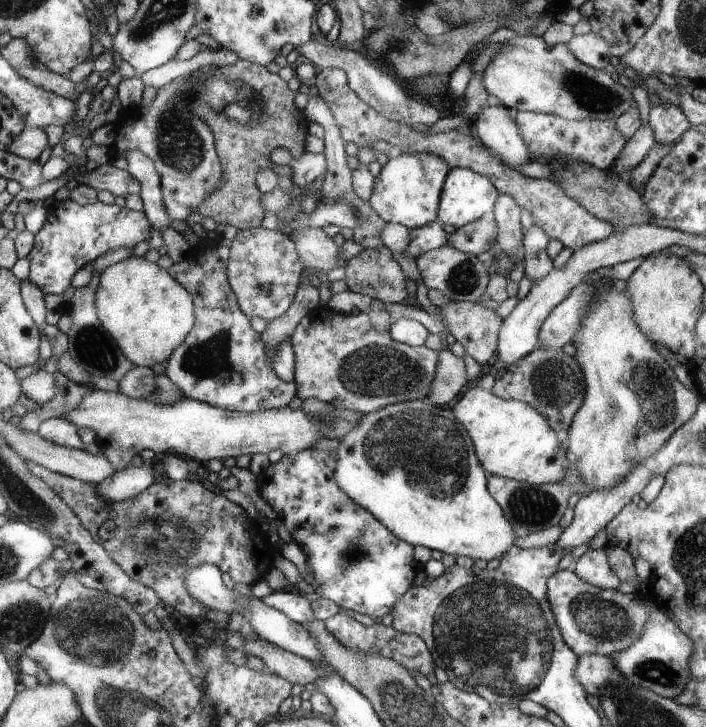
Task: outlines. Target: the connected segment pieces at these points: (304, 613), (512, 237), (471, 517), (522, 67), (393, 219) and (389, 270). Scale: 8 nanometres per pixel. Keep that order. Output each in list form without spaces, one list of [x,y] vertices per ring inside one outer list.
[[[272,591],[263,600],[269,607],[283,612],[290,620],[298,624],[306,625],[315,619],[311,602],[300,592]]]
[[[500,194],[492,210],[497,222],[496,248],[513,261],[514,268],[525,260],[523,250],[523,229],[520,223],[520,208],[508,195]]]
[[[424,399],[394,403],[393,405],[388,405],[377,411],[365,414],[360,419],[359,425],[339,440],[340,445],[335,450],[337,452],[337,467],[335,468],[337,483],[362,508],[369,509],[383,525],[386,525],[390,532],[394,533],[394,536],[401,538],[414,547],[422,545],[430,550],[440,550],[444,554],[452,554],[454,557],[470,557],[474,561],[486,560],[486,562],[494,560],[494,558],[500,560],[504,555],[508,554],[509,548],[516,544],[517,533],[514,532],[512,523],[505,516],[504,509],[489,491],[489,474],[485,471],[481,461],[478,460],[473,439],[465,425],[457,419],[452,410],[435,407]]]
[[[535,36],[510,38],[504,43],[508,47],[496,54],[484,70],[483,83],[491,99],[510,110],[556,115],[571,121],[616,121],[637,106],[628,88],[614,81],[605,69],[579,61],[566,43],[548,46],[542,37]]]
[[[397,151],[375,176],[375,185],[369,198],[370,206],[385,223],[398,223],[409,229],[433,223],[438,214],[445,179],[451,170],[449,163],[437,154]]]
[[[388,248],[384,251],[366,249],[362,254],[350,258],[344,267],[349,290],[383,303],[406,301],[406,279],[398,263],[391,257],[391,252]]]

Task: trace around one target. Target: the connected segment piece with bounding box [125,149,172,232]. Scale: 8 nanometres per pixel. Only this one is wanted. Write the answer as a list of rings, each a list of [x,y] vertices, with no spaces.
[[[134,149],[126,151],[127,171],[141,184],[139,196],[143,202],[143,212],[155,228],[164,230],[172,222],[163,203],[161,178],[153,160]]]

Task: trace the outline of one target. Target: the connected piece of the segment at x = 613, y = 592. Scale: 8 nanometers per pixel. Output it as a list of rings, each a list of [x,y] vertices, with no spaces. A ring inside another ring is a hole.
[[[568,569],[556,571],[548,580],[548,601],[556,614],[557,624],[560,626],[565,643],[579,657],[591,654],[613,657],[628,650],[640,638],[641,632],[645,624],[649,623],[651,615],[651,610],[645,603],[645,596],[641,592],[624,594],[617,588],[598,588],[582,580],[577,573]]]

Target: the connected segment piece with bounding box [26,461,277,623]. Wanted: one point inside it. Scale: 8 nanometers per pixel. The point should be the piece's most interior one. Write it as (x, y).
(172, 524)

